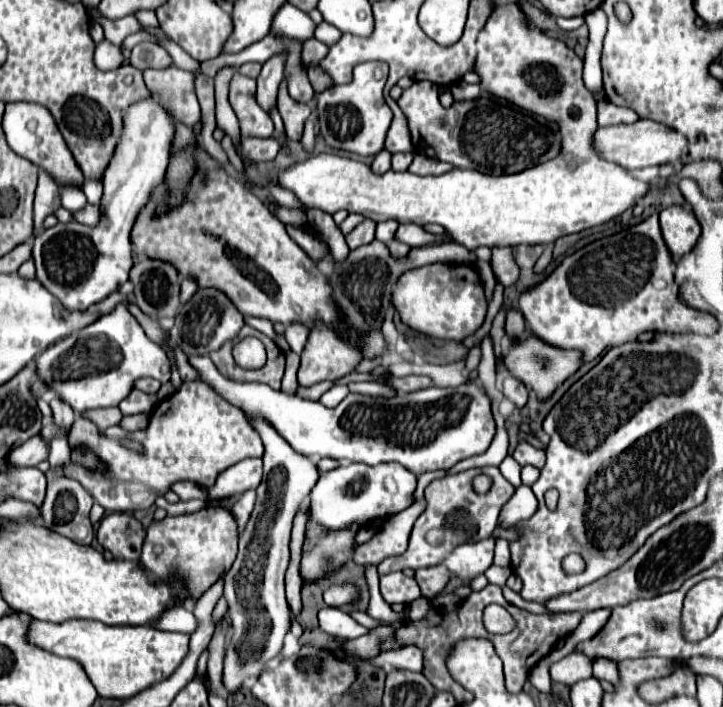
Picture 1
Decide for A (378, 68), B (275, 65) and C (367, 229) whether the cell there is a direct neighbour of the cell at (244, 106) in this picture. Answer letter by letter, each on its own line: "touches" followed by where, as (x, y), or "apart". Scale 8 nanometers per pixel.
A: apart
B: touches (256, 100)
C: apart

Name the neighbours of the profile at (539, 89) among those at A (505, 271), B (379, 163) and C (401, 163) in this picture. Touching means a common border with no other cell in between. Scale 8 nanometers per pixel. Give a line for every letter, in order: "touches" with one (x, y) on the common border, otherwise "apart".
A: touches (501, 246)
B: touches (378, 173)
C: touches (398, 171)

